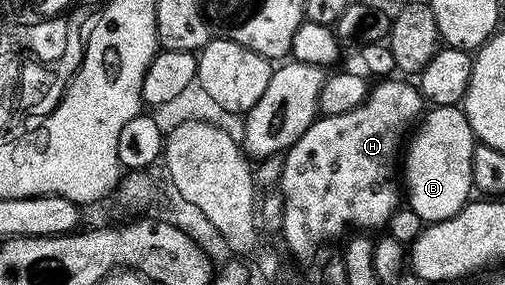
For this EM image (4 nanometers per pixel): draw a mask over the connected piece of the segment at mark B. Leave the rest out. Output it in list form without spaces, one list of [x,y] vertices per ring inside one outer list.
[[[434,106],[424,114],[410,140],[403,167],[409,207],[424,223],[444,221],[461,213],[473,191],[472,155],[476,144],[471,124],[462,108]]]

